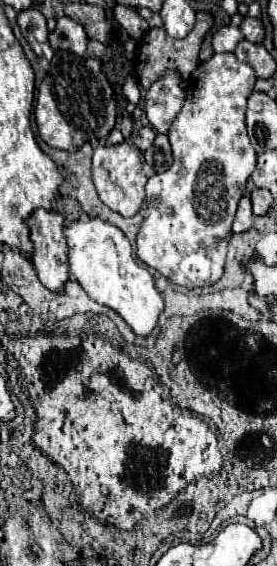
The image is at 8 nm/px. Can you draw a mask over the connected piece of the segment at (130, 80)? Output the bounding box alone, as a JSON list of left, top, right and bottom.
[123,76,142,106]

